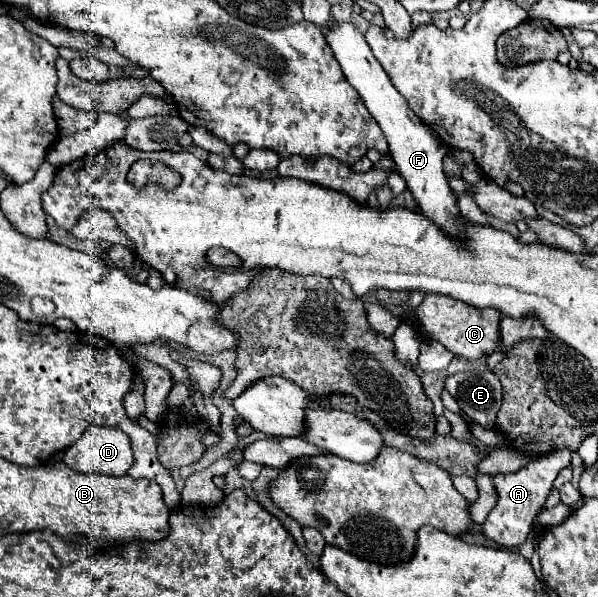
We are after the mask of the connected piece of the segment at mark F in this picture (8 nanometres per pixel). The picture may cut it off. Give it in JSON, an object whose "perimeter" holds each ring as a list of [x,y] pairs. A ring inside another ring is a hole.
{"perimeter":[[[333,24],[329,34],[325,36],[345,78],[349,84],[359,92],[361,100],[365,102],[371,116],[377,120],[379,128],[383,130],[387,142],[389,142],[389,154],[395,160],[397,172],[405,178],[407,188],[413,192],[421,212],[427,216],[433,216],[433,220],[445,228],[449,234],[453,234],[453,228],[457,228],[455,218],[459,216],[457,210],[457,196],[447,186],[445,172],[441,168],[443,156],[445,156],[445,144],[439,140],[439,136],[419,120],[419,116],[407,106],[407,102],[399,96],[399,92],[393,88],[387,72],[373,56],[369,44],[365,42],[365,36],[351,24]]]}

